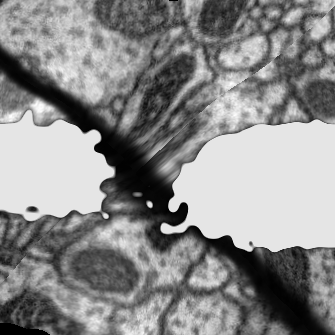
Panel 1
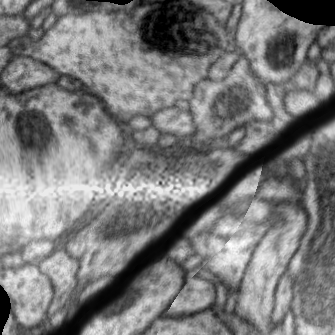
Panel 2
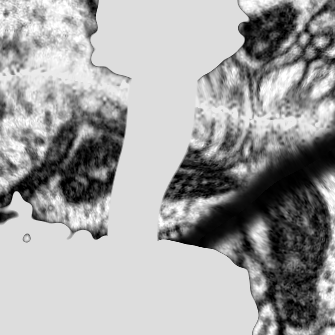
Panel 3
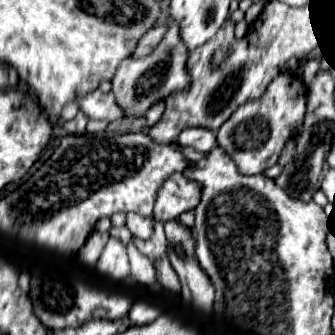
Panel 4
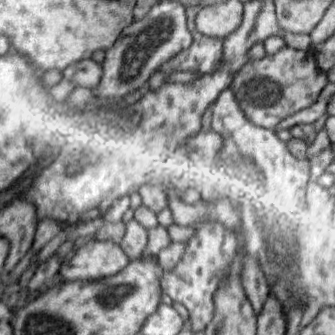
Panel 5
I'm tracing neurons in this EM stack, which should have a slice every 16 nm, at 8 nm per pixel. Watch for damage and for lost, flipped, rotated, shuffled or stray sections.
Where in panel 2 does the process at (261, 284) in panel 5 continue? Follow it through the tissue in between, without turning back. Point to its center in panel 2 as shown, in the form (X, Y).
(284, 296)

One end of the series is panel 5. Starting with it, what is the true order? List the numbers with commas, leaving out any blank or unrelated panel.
5, 1, 3, 2, 4

